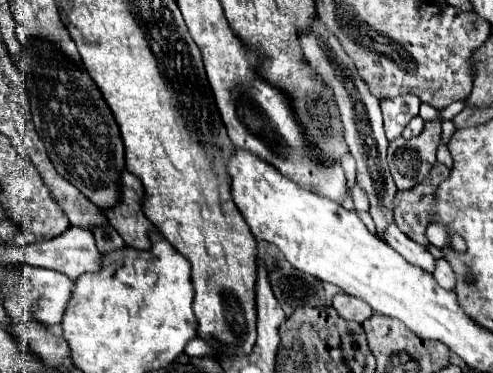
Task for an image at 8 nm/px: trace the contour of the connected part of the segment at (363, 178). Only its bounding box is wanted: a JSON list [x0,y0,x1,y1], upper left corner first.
[300,17,398,239]

